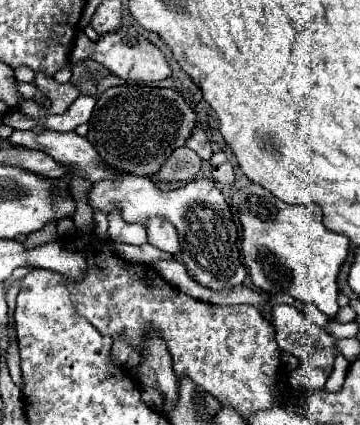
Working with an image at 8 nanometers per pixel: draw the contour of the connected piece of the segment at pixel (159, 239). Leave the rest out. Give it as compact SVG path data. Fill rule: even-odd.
M151 218L147 222L147 234L149 234L149 244L155 248L169 252L169 254L179 254L179 238L175 226L167 218Z

